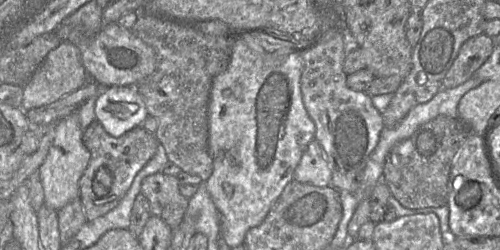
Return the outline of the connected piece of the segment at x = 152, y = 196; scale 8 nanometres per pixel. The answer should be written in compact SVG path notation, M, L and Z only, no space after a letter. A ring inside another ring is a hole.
M158 172L145 177L141 193L150 205L151 215L161 218L174 230L183 220L189 200L179 191L180 181L176 176Z

